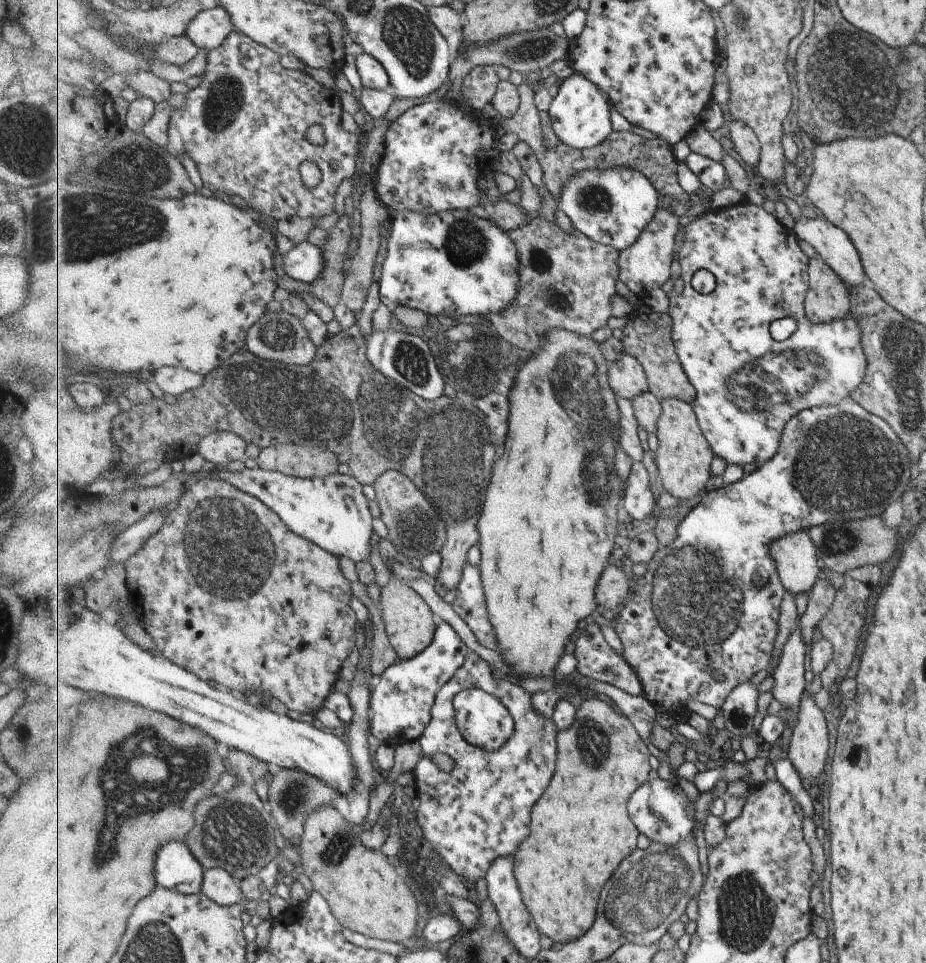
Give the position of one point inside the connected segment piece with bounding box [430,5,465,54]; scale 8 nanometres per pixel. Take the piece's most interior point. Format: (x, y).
(450, 21)

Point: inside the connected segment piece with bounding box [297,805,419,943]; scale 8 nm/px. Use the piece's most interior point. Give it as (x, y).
(369, 895)

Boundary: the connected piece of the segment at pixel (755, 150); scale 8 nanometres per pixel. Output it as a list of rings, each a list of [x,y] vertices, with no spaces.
[[[733,120],[729,132],[735,151],[747,164],[757,166],[762,153],[762,144],[755,130],[745,121]]]

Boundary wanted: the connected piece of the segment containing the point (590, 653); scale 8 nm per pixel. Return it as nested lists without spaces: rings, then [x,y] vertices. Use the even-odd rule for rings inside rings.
[[[600,622],[583,625],[574,652],[578,658],[575,670],[581,675],[593,678],[595,681],[614,684],[632,695],[641,696],[645,694],[638,672],[626,661],[623,655],[619,656],[613,648],[609,647],[599,626]]]

